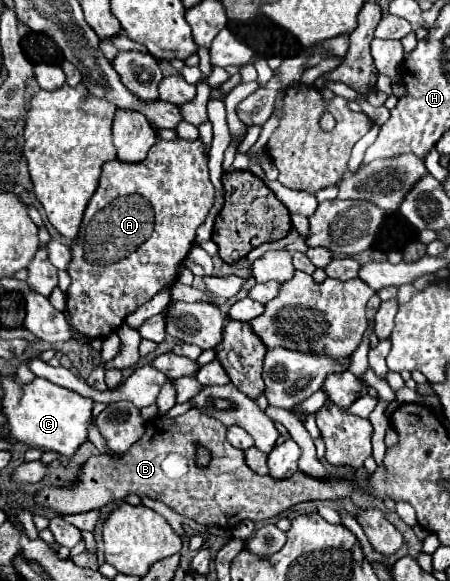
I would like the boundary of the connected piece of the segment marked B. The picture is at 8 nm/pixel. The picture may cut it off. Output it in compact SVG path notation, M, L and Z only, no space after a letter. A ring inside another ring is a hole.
M191 409L175 419L153 417L149 419L143 437L119 459L97 455L81 467L81 477L73 487L49 487L43 489L35 501L41 507L55 509L57 513L85 513L99 509L115 499L125 499L129 493L139 497L151 497L163 501L179 515L191 517L201 525L217 525L221 529L233 529L239 521L267 521L301 501L313 499L341 499L355 489L349 481L311 481L303 473L295 473L289 481L271 481L267 475L253 473L243 461L243 451L235 449L225 439L227 427L199 409ZM195 445L203 445L213 453L207 469L195 467Z

